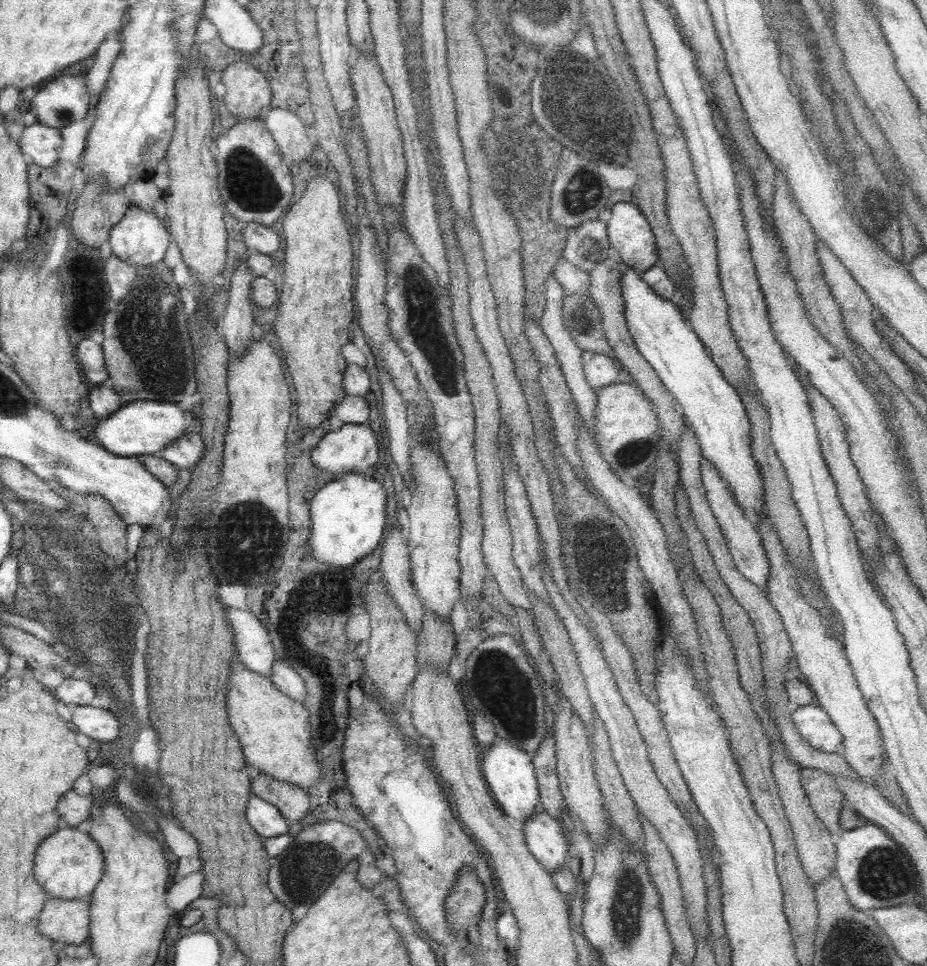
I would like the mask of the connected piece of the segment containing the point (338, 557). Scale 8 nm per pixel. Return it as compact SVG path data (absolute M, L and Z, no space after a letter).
M345 473L337 476L335 480L324 484L310 499L310 535L307 538L311 558L329 566L347 568L367 556L376 548L381 540L385 528L385 489L375 479L367 479L362 474Z

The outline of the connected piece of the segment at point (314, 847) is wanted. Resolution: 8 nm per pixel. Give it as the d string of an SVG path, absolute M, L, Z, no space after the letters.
M325 821L305 827L277 856L268 859L267 885L271 895L285 908L290 910L292 920L301 920L303 912L321 896L331 879L343 870L343 867L356 859L356 880L361 887L371 890L378 886L381 878L375 867L375 855L366 849L365 841L355 829L336 821Z

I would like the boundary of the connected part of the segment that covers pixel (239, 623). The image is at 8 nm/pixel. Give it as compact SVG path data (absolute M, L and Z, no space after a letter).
M229 607L224 611L233 633L236 659L244 669L269 677L275 653L266 626L250 611Z

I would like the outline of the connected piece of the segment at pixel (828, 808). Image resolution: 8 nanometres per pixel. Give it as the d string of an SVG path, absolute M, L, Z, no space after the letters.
M802 768L800 780L814 816L828 833L840 833L839 814L846 803L841 791L837 791L833 778L821 771Z

